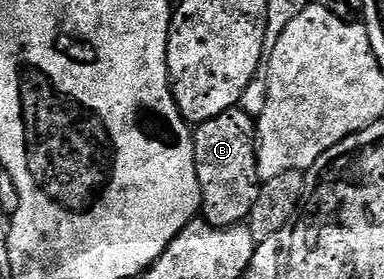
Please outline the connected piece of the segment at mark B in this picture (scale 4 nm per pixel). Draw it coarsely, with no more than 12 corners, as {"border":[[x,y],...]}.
{"border":[[253,117],[195,129],[203,223],[247,221],[258,195]]}

